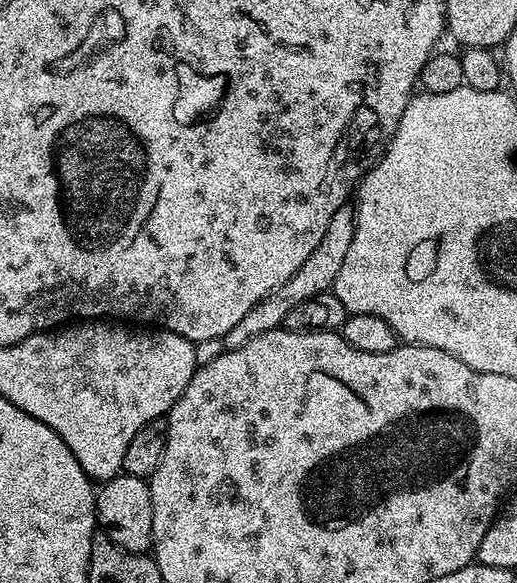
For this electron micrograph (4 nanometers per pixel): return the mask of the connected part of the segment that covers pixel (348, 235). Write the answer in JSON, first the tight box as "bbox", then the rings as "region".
{"bbox":[222,204,356,349],"region":[[[351,204],[334,211],[334,219],[330,219],[330,227],[326,227],[326,235],[322,235],[322,243],[318,243],[316,250],[310,254],[310,259],[306,259],[306,263],[302,263],[302,267],[298,267],[296,274],[286,283],[282,283],[282,287],[270,291],[270,295],[266,295],[261,301],[254,303],[254,307],[250,307],[250,311],[246,311],[246,316],[242,318],[242,323],[238,323],[238,327],[226,331],[226,335],[222,339],[224,348],[241,349],[250,339],[271,329],[281,328],[286,314],[292,308],[298,307],[298,303],[303,303],[306,299],[314,299],[314,295],[319,293],[329,292],[334,279],[338,279],[338,271],[342,271],[346,251],[350,251],[350,239],[354,239],[355,226],[356,215]]]}

